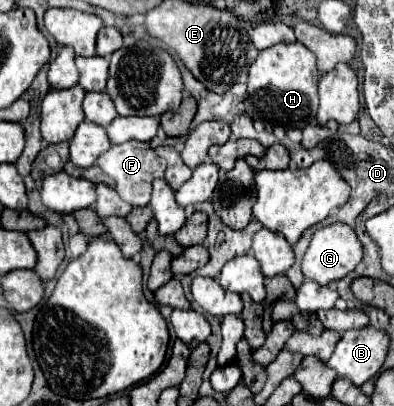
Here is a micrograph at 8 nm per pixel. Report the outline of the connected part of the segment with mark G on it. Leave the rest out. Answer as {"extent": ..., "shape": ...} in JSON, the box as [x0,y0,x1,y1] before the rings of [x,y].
{"extent":[301,223,363,285],"shape":[[[333,223],[329,227],[323,227],[319,231],[313,233],[311,243],[303,255],[303,263],[301,263],[301,271],[305,275],[305,279],[317,281],[319,285],[329,285],[333,281],[343,279],[347,273],[351,273],[357,263],[363,259],[363,247],[355,235],[355,231],[343,223]]]}

